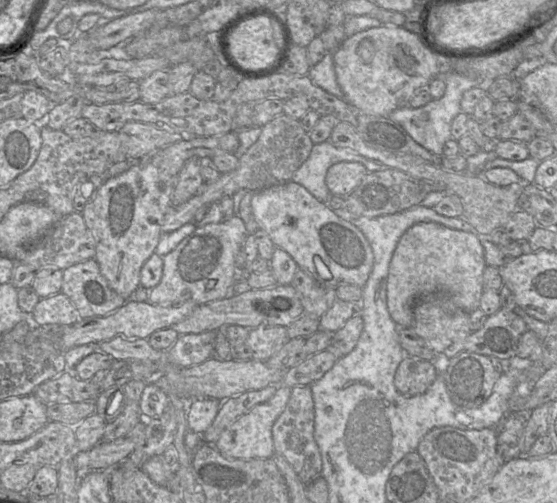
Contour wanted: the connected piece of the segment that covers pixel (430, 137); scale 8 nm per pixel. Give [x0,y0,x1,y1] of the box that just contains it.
[387,69,488,156]

